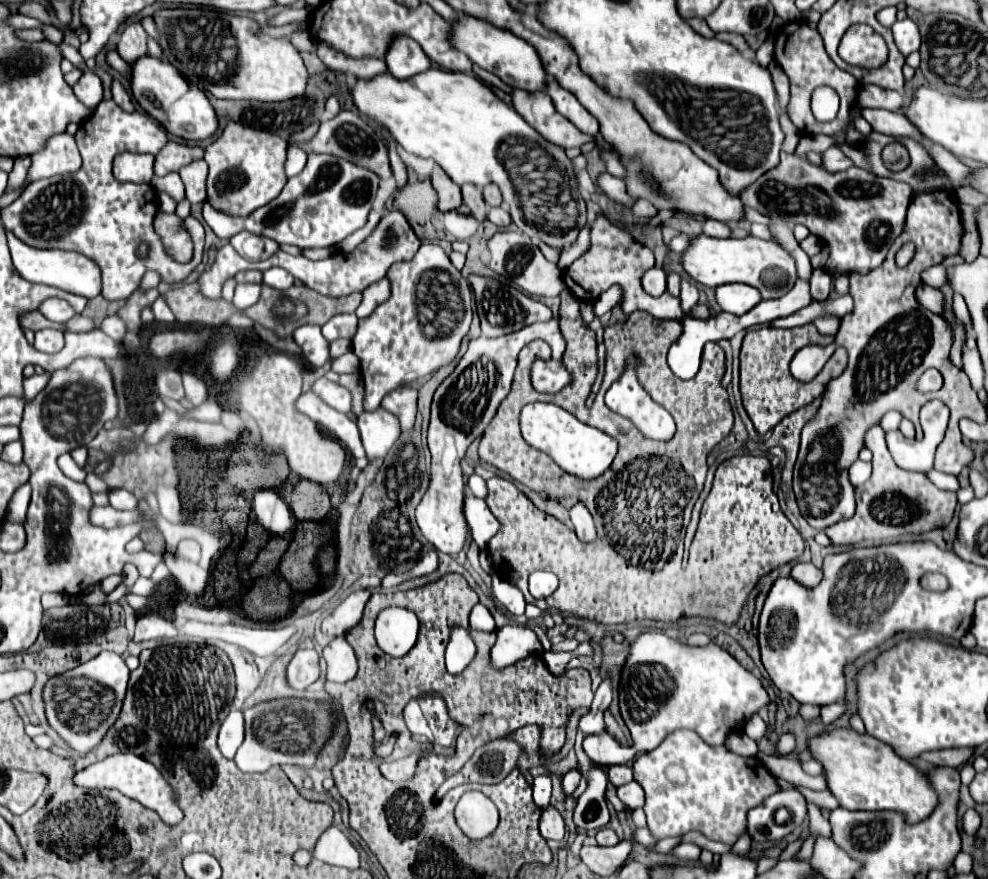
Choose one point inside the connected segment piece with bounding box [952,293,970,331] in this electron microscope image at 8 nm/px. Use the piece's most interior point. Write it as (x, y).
(959, 306)

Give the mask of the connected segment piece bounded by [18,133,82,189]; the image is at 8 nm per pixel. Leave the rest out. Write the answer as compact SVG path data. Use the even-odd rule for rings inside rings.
M68 133L52 135L42 151L32 155L32 165L26 173L26 179L18 189L28 187L30 183L52 177L52 175L62 175L62 173L76 173L82 165L82 157L78 153L78 147L74 143L74 137Z

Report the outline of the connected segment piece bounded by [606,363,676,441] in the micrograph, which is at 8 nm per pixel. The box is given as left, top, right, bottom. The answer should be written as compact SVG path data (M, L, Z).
M628 363L624 373L608 389L608 407L630 419L646 437L668 441L676 427L674 419L642 389L636 375L638 363Z

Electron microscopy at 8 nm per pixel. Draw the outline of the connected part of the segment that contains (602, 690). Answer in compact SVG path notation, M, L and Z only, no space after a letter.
M606 675L606 679L600 683L600 687L598 687L596 695L594 695L592 707L596 705L602 711L606 711L610 707L610 703L612 703L612 675Z

